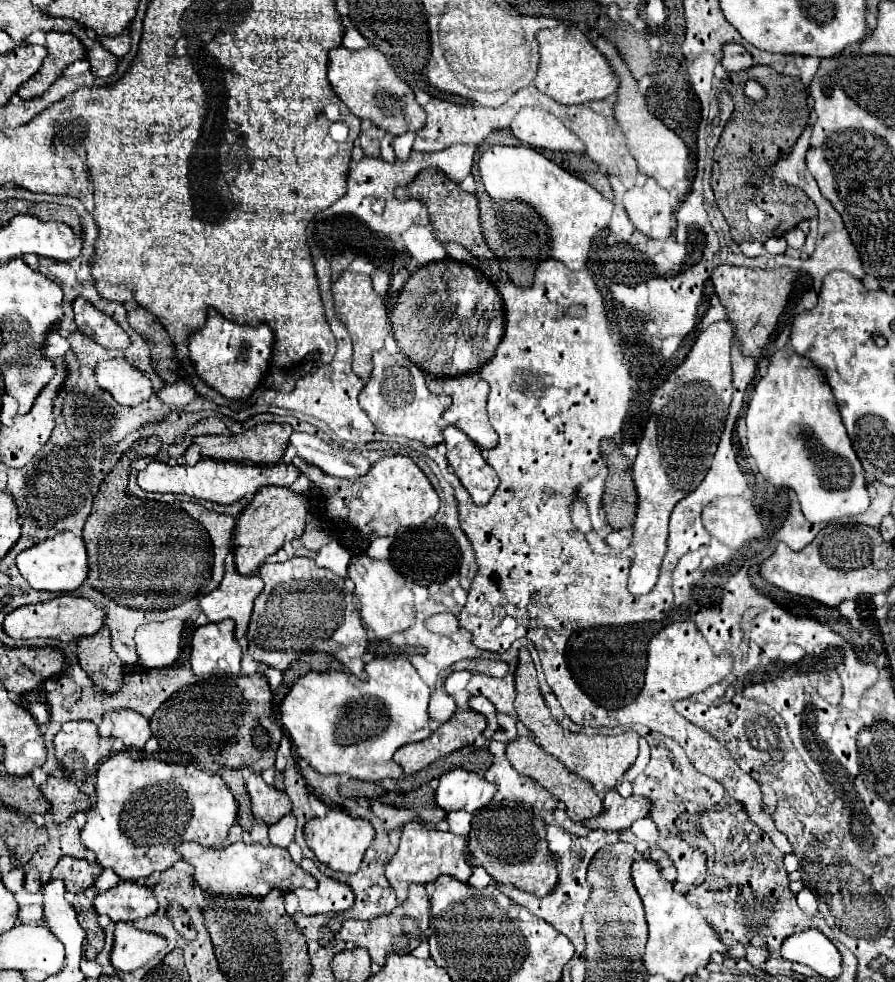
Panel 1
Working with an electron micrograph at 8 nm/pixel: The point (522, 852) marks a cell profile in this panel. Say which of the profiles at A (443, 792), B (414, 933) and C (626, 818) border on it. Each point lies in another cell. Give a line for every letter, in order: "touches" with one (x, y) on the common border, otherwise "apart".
A: touches (482, 807)
B: apart
C: apart

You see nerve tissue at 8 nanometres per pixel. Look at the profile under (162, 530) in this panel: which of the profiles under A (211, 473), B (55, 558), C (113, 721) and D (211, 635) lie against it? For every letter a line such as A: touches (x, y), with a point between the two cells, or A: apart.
A: touches (171, 492)
B: touches (87, 555)
C: apart
D: apart

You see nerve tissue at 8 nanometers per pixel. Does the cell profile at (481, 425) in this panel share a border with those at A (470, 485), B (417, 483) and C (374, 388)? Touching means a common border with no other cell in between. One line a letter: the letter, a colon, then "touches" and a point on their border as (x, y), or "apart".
A: touches (465, 434)
B: apart
C: touches (441, 395)

